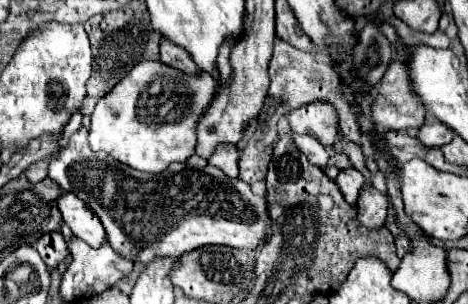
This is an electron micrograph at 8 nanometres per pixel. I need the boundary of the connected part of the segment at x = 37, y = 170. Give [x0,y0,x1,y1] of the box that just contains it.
[24,157,50,183]

